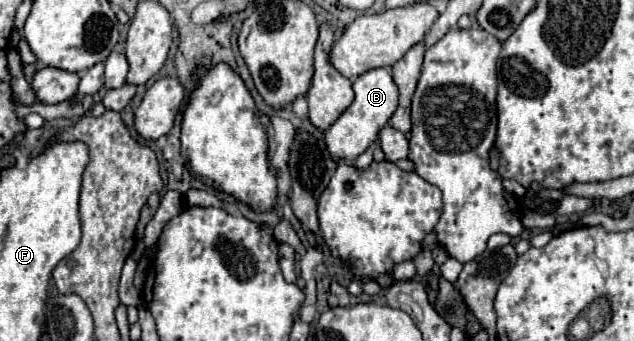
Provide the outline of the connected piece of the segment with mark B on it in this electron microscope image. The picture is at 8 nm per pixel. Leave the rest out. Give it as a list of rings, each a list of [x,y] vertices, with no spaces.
[[[374,68],[364,74],[360,74],[354,80],[354,92],[356,98],[348,106],[348,110],[326,130],[326,146],[330,152],[334,152],[334,158],[340,160],[354,160],[358,158],[376,138],[378,132],[386,126],[390,116],[398,108],[398,86],[392,80],[392,74],[388,68]]]

